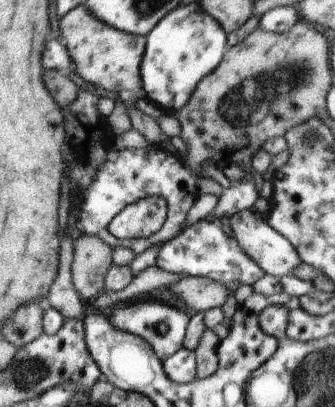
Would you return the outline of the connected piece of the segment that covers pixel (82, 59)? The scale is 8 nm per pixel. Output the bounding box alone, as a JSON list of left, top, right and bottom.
[59,6,145,92]

